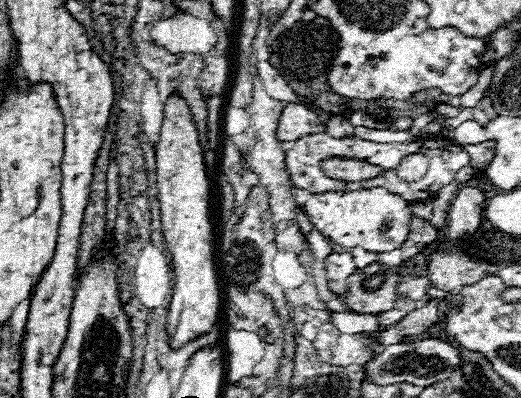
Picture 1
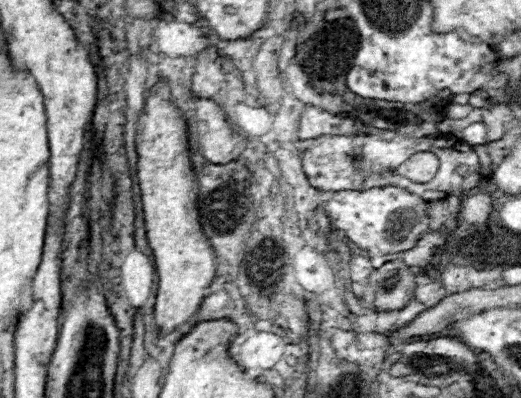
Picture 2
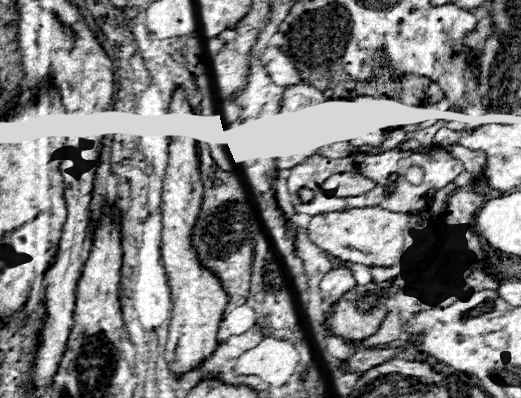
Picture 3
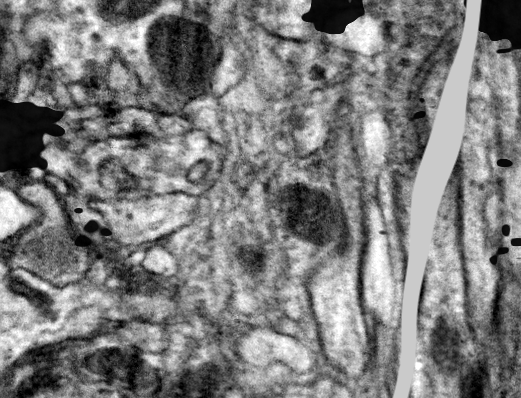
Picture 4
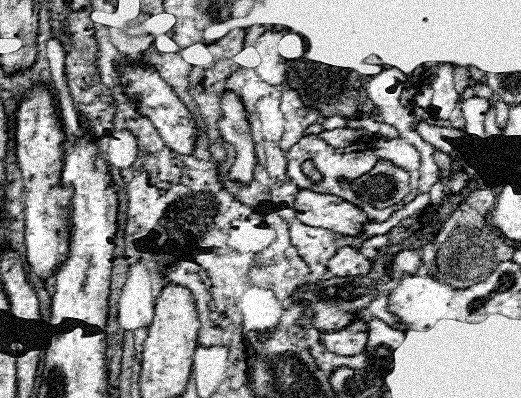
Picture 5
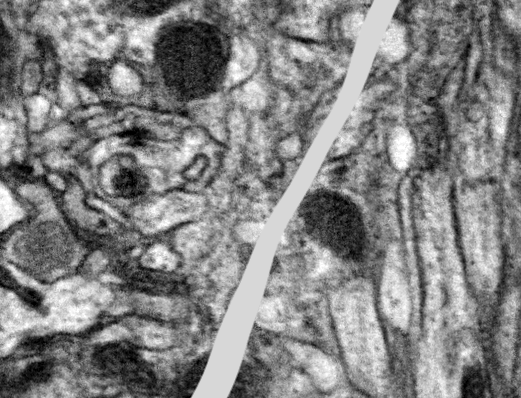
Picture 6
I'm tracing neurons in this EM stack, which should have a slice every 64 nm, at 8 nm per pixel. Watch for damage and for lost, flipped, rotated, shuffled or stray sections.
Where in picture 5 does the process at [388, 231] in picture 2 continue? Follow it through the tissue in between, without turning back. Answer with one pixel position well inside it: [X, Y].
[334, 213]

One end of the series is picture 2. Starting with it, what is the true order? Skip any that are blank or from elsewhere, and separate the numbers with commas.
2, 1, 3, 4, 6, 5

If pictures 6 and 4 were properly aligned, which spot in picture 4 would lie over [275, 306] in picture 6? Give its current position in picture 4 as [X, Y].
[254, 299]

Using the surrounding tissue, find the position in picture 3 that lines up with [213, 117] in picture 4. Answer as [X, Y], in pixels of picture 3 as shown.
[289, 104]

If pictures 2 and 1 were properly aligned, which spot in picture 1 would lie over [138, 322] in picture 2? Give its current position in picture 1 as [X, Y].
[152, 322]

